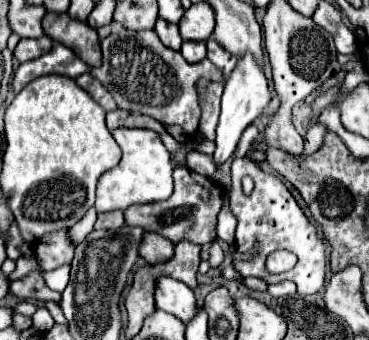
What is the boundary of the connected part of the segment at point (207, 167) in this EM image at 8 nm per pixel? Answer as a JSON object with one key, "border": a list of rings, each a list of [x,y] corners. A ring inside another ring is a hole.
{"border":[[[192,150],[188,156],[186,156],[186,166],[202,176],[212,176],[214,174],[214,164],[212,164],[212,156],[206,156],[198,150]]]}

